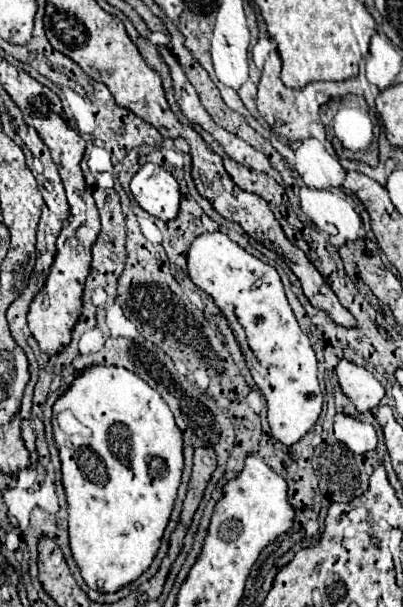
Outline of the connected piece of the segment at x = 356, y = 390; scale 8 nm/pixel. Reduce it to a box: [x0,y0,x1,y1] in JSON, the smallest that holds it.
[337,358,385,412]

